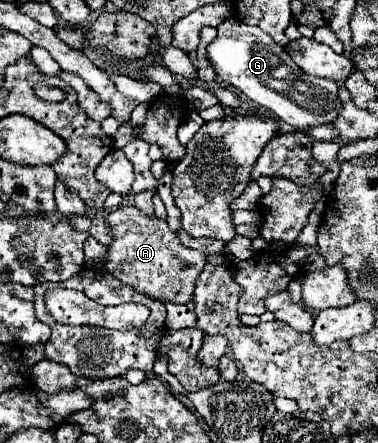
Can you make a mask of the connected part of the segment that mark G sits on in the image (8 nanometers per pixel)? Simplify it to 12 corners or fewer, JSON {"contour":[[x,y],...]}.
{"contour":[[224,20],[208,58],[224,84],[304,130],[330,124],[336,82],[302,74],[258,26]]}

